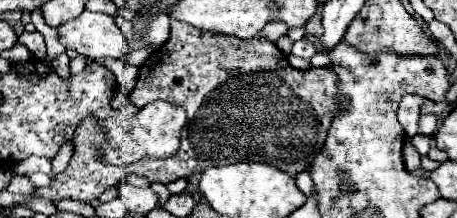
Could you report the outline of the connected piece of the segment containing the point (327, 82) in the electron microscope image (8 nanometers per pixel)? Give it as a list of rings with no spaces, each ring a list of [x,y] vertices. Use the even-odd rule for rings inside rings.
[[[172,20],[168,42],[154,50],[140,66],[130,100],[138,108],[162,98],[184,106],[188,120],[180,150],[164,162],[160,162],[160,158],[144,158],[130,166],[104,164],[96,155],[98,149],[91,143],[95,118],[87,116],[74,138],[76,152],[72,162],[56,176],[50,188],[38,188],[34,196],[44,196],[52,202],[60,198],[90,202],[92,198],[100,198],[104,190],[118,186],[120,180],[130,174],[168,184],[178,178],[200,174],[210,166],[234,162],[264,162],[296,176],[308,170],[322,150],[336,94],[336,74],[330,68],[296,70],[268,40],[240,40],[236,36],[200,32],[190,24]]]

